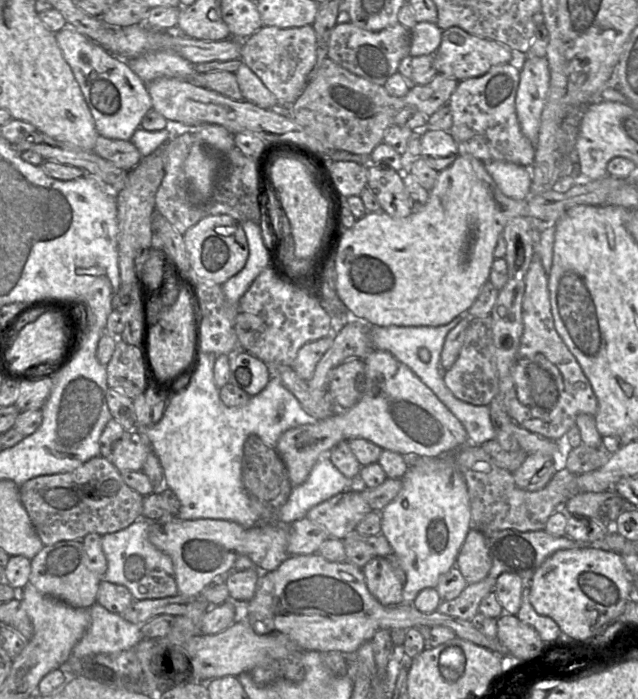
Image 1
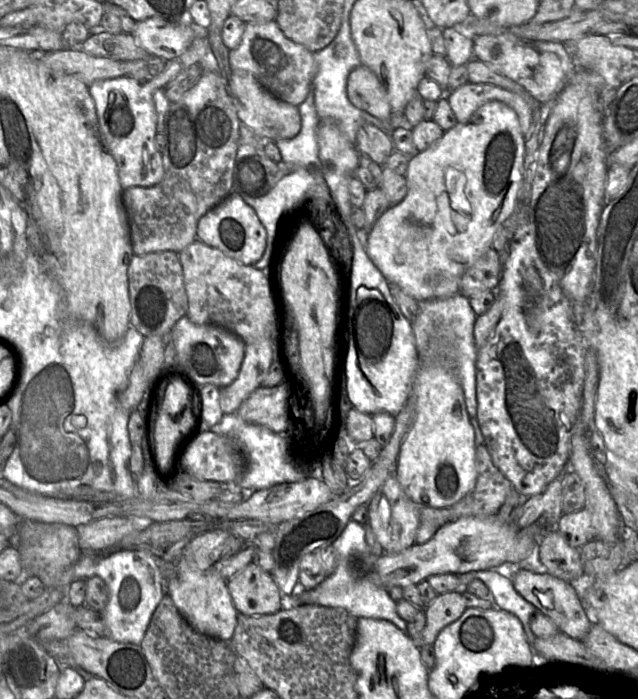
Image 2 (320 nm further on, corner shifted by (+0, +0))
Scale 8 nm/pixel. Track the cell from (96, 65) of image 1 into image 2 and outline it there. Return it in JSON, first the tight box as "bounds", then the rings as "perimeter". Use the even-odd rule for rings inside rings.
{"bounds":[88,60,182,191],"perimeter":[[[177,60],[166,62],[163,71],[148,82],[138,82],[123,76],[112,80],[95,82],[88,87],[94,101],[99,122],[99,129],[104,146],[114,158],[123,191],[133,187],[150,188],[161,182],[164,176],[162,155],[155,148],[157,114],[153,95],[156,90],[165,88],[182,71]]]}

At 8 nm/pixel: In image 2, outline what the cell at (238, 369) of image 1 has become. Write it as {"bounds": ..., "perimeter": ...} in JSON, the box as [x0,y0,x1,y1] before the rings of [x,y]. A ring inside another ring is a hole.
{"bounds":[171,315,245,389],"perimeter":[[[186,315],[171,330],[177,353],[175,374],[200,389],[200,386],[229,386],[240,372],[245,357],[245,342],[235,333],[215,325],[196,325]]]}

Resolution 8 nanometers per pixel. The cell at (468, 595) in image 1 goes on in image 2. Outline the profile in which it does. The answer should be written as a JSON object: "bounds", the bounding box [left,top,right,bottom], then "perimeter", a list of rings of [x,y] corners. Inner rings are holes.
{"bounds":[412,591,466,645],"perimeter":[[[456,591],[437,595],[425,607],[426,625],[419,638],[412,638],[415,645],[433,645],[441,630],[459,619],[466,609],[462,594]]]}

